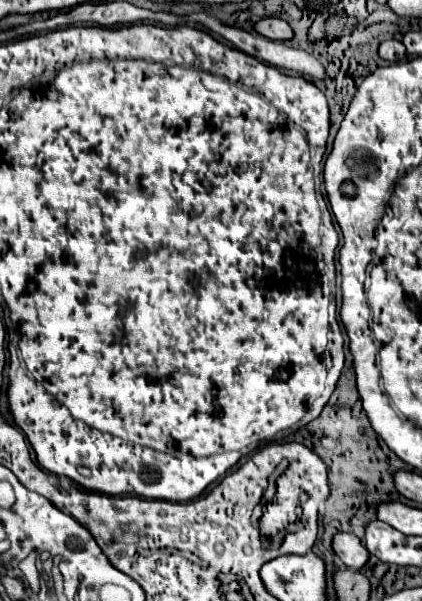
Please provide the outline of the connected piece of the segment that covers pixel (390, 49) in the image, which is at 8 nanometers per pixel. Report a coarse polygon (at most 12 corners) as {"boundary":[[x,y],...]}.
{"boundary":[[400,41],[380,43],[380,57],[398,63],[406,59]]}

